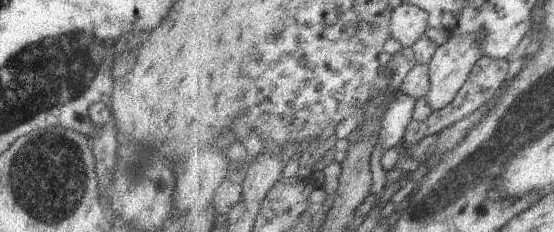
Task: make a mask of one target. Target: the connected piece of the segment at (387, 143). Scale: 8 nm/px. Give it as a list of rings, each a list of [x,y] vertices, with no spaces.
[[[395,92],[394,100],[388,105],[388,112],[380,123],[379,144],[384,149],[399,148],[403,136],[406,135],[407,126],[412,122],[416,99],[408,93]]]

